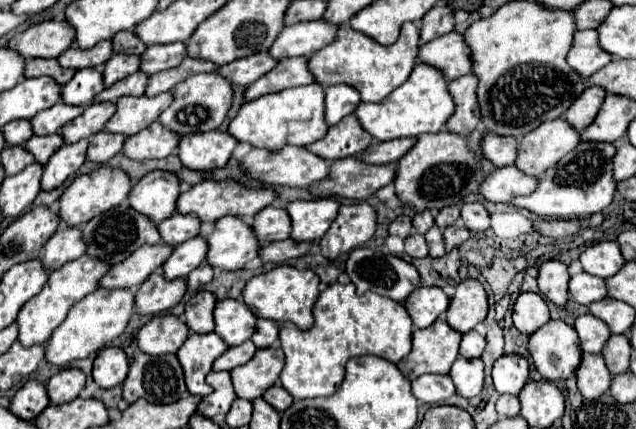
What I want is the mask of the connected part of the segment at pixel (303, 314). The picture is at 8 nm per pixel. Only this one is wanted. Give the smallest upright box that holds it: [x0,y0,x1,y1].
[244,265,318,331]

